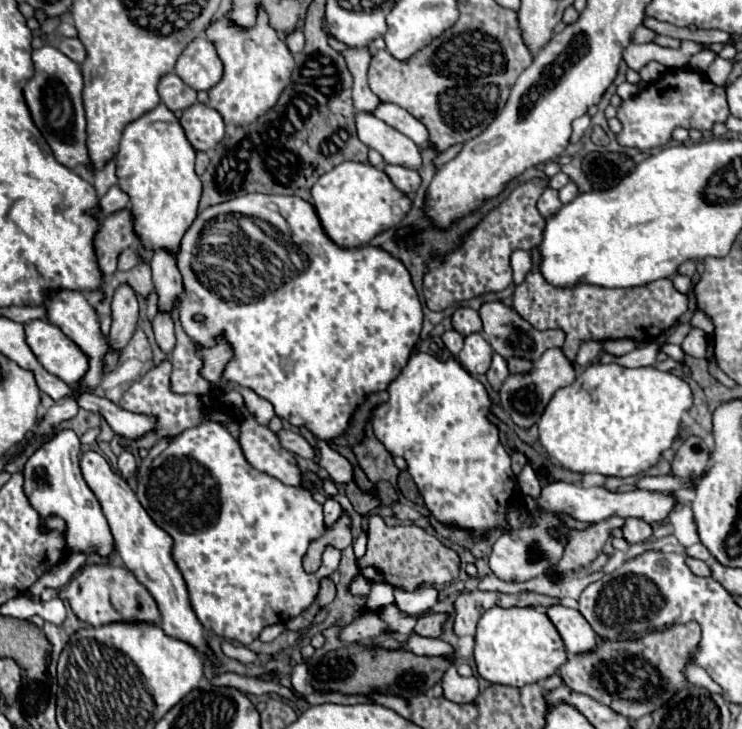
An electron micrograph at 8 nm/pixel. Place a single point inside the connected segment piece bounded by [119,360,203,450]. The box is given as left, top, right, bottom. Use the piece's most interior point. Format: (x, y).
(150, 394)

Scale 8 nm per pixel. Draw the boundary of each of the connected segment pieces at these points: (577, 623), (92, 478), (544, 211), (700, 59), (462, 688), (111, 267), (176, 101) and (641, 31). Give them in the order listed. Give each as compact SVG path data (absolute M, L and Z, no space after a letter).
M553 604L547 608L547 616L555 624L555 628L561 634L569 652L581 654L585 650L593 650L595 632L589 626L589 622L585 622L585 618L579 610L565 608L563 604Z
M93 450L83 452L79 458L79 464L81 464L81 474L83 474L87 486L93 490L93 494L101 502L103 514L111 526L111 532L113 532L113 538L117 544L117 552L121 554L125 566L135 574L135 578L153 594L153 598L161 610L161 618L163 618L161 628L169 636L185 640L185 642L193 644L199 652L203 652L205 650L203 626L197 620L197 616L189 604L185 580L171 558L171 546L173 546L171 536L151 520L151 516L139 504L131 486L123 480L123 476L119 476L117 472L111 470L111 464L105 460L103 454L93 452Z
M547 188L547 190L541 194L541 198L539 198L539 202L537 202L537 208L539 208L539 212L541 212L543 218L555 216L555 214L563 208L563 204L561 204L561 200L559 200L559 196L557 196L557 190Z
M697 52L697 54L693 54L691 56L691 60L689 60L689 66L691 66L691 70L695 70L695 72L707 72L707 68L709 68L709 64L713 62L713 58L715 58L715 52Z
M451 666L443 678L443 690L445 690L445 698L449 698L451 702L465 704L465 702L473 702L475 696L479 694L479 682L475 676L469 678L459 676L455 666Z
M123 208L119 212L109 214L101 222L101 230L95 238L97 242L97 260L101 266L101 272L105 276L113 274L117 270L119 256L125 248L129 248L137 238L135 232L135 218L129 208Z
M175 72L165 74L161 78L157 92L161 100L167 104L167 108L171 108L173 112L185 110L197 102L197 92L191 86L187 86Z
M639 26L639 28L635 30L633 42L635 42L635 44L643 44L643 42L651 42L651 40L653 40L655 36L657 36L657 32L655 32L655 30L651 30L651 28L647 28L647 26Z

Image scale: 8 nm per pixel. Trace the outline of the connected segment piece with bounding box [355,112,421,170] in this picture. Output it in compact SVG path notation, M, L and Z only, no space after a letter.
M355 112L355 126L359 140L365 146L377 150L387 164L401 164L415 170L421 166L421 152L415 142L387 126L383 120L367 112Z

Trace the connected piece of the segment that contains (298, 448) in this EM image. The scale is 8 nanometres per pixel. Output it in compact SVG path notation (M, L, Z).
M283 428L283 430L277 432L277 438L279 438L279 444L285 450L289 450L289 452L301 456L301 458L313 458L313 448L311 448L311 444L301 434Z

